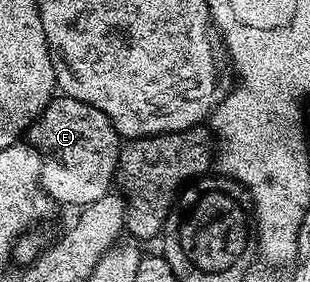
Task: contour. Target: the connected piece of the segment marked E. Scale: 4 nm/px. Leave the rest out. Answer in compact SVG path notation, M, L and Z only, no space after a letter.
M62 94L56 95L37 119L31 121L29 143L43 160L39 184L50 195L56 205L79 204L86 206L97 202L97 198L108 195L116 183L115 171L119 165L119 149L121 137L115 127L93 106L81 102L77 98L69 98Z

